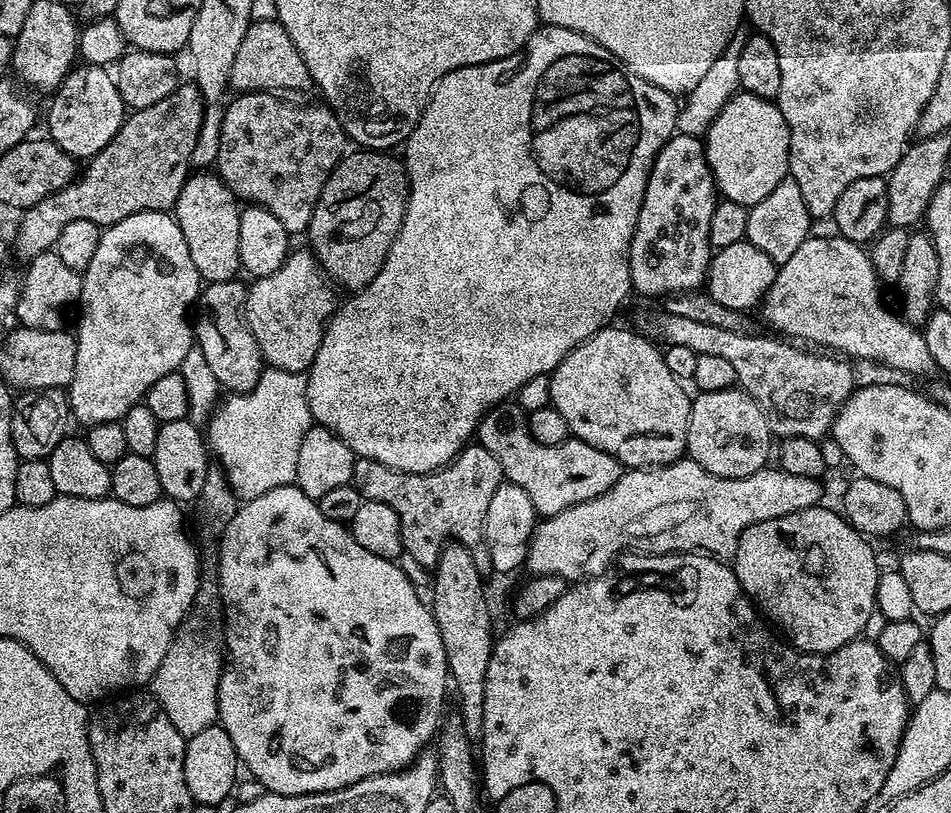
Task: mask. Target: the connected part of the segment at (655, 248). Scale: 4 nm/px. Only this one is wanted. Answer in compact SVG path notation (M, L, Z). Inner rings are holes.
M679 134L660 148L656 161L646 182L642 206L638 214L636 229L632 235L632 245L628 251L628 265L632 279L632 292L641 292L644 296L667 298L678 292L691 292L705 283L708 266L712 263L714 249L710 238L710 218L718 203L716 179L704 157L704 142L699 136L681 136Z

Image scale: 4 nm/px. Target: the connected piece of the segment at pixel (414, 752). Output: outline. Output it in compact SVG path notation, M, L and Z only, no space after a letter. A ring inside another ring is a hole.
M295 484L278 486L278 490L270 490L267 494L258 494L258 498L243 501L233 516L227 519L220 533L218 579L220 604L224 608L226 663L220 673L216 695L220 711L218 723L226 730L226 734L230 734L236 759L243 767L244 764L248 767L247 775L260 782L268 792L301 796L307 792L333 792L362 778L399 772L401 768L408 767L427 749L424 747L428 743L433 743L437 735L445 715L444 695L447 692L449 695L450 677L442 634L438 634L438 622L434 622L431 607L425 597L423 600L416 593L411 578L399 568L401 565L395 560L378 558L378 554L370 554L370 550L358 546L345 525L330 522L330 518L322 514L319 503L311 500Z

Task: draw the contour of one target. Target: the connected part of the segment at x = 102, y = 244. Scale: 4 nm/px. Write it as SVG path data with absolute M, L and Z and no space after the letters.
M139 212L130 214L130 218L122 218L122 222L111 224L100 233L98 251L94 253L94 258L90 258L90 266L85 268L80 282L80 299L78 301L78 312L80 308L80 325L74 328L76 345L78 346L78 358L74 362L74 378L68 385L68 407L71 415L83 426L101 424L111 420L120 421L134 405L143 401L144 395L162 378L162 374L170 374L177 371L183 358L194 347L194 328L190 323L190 313L197 303L202 291L202 281L194 262L190 258L190 246L186 246L186 238L178 226L175 215L168 212Z

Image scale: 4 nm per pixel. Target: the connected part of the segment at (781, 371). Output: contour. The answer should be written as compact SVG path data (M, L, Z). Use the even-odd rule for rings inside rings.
M663 310L638 313L634 328L640 335L660 346L690 346L690 350L694 350L697 356L710 354L713 358L726 358L726 362L731 362L734 366L737 385L750 393L760 404L761 410L768 415L768 425L773 437L776 438L789 436L790 438L808 438L817 442L824 440L831 433L841 406L849 400L858 384L851 366L848 365L851 363L847 359L837 358L832 354L821 354L816 350L803 352L800 349L803 347L792 342L785 342L772 334L752 336L751 331L722 330L719 326L706 326L706 322L694 322L690 318L681 318L679 314L670 314Z

